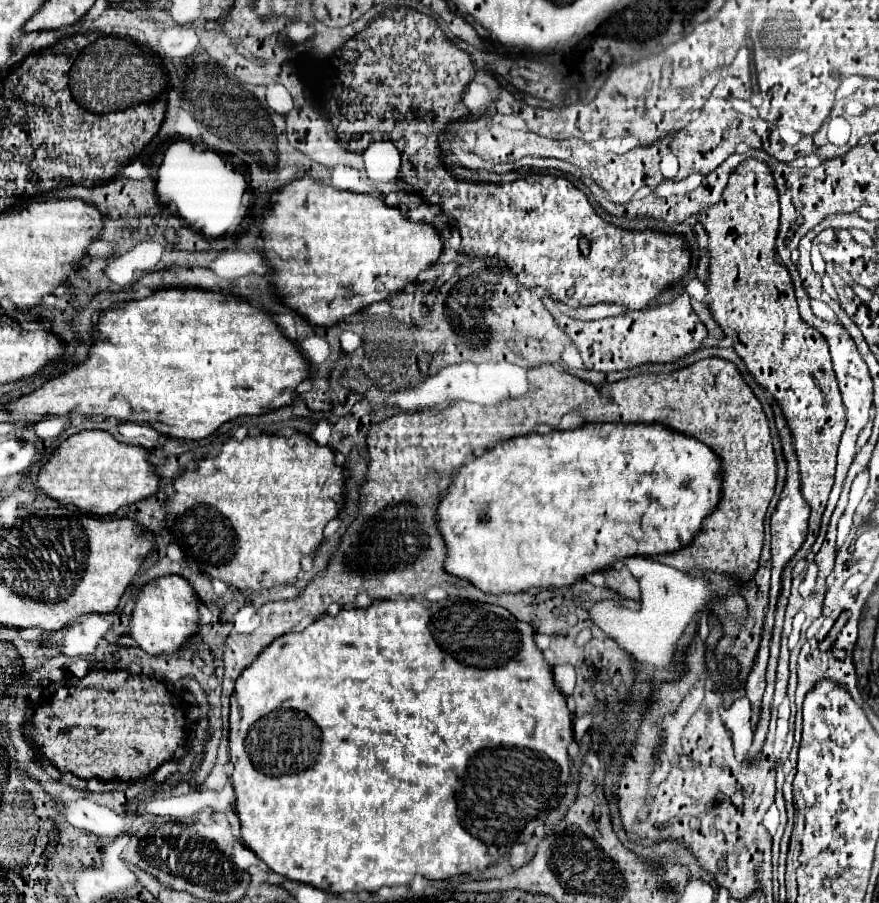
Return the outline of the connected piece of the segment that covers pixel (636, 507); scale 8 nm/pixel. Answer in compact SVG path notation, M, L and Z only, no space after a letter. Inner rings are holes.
M586 424L576 430L526 434L504 440L496 444L492 450L488 450L484 456L462 466L460 472L454 474L448 492L440 500L438 524L448 546L448 558L444 568L448 574L470 580L482 592L500 596L500 594L524 592L530 588L574 586L574 582L582 580L586 574L604 572L608 568L614 568L614 564L624 562L626 558L632 556L656 556L656 554L678 552L702 532L702 522L718 508L722 496L722 474L724 474L722 460L714 450L710 450L704 442L696 440L694 436L686 436L682 432L670 430L664 424Z

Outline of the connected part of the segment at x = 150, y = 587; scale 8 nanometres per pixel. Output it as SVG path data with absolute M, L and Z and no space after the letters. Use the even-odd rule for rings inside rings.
M162 576L148 582L136 600L136 608L132 612L132 622L128 634L136 640L136 644L154 656L170 656L176 654L184 642L198 630L200 620L200 598L194 586L182 576Z

